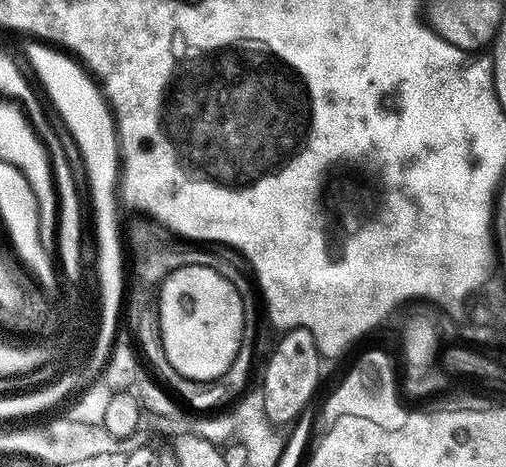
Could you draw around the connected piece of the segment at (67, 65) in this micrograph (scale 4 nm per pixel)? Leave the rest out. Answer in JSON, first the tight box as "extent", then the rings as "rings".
{"extent":[23,39,125,301],"rings":[[[38,39],[28,40],[28,45],[24,47],[23,53],[27,56],[27,61],[31,64],[31,69],[35,72],[37,80],[43,84],[43,89],[47,92],[47,97],[51,100],[54,112],[69,127],[73,139],[83,156],[83,166],[87,172],[85,182],[86,188],[91,188],[91,209],[95,212],[95,239],[93,239],[93,249],[103,249],[103,289],[107,289],[107,297],[115,301],[115,293],[125,293],[125,283],[123,283],[123,253],[125,257],[125,245],[121,239],[121,227],[119,231],[119,209],[120,202],[117,200],[117,186],[121,181],[121,158],[119,156],[119,134],[115,132],[115,118],[111,115],[111,107],[107,103],[103,90],[97,84],[90,72],[74,56],[52,47]]]}

